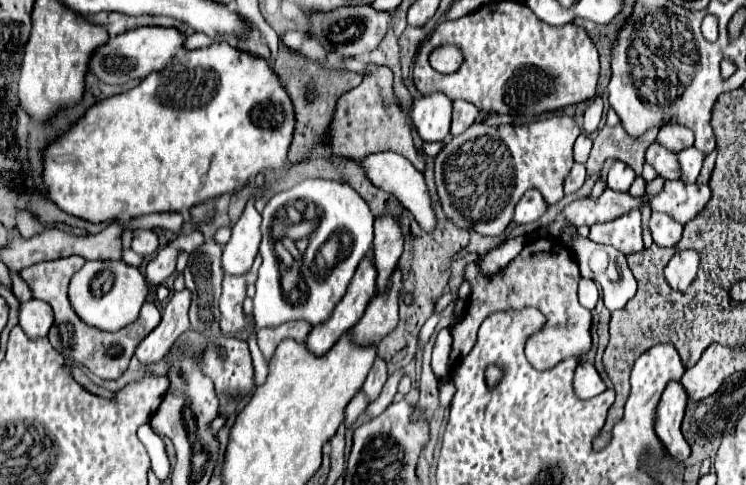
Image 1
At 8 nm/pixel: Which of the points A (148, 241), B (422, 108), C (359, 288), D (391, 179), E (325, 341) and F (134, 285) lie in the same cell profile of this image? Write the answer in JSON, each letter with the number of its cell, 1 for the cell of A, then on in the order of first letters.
{"A":1,"B":2,"C":3,"D":4,"E":3,"F":5}

